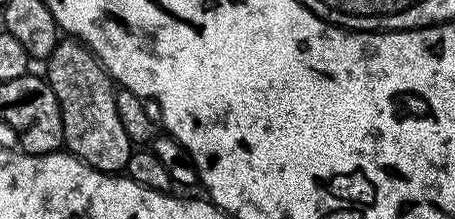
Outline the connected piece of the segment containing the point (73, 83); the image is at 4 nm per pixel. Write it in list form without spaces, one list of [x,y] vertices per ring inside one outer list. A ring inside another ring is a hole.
[[[64,37],[46,61],[46,78],[62,113],[64,147],[77,159],[99,171],[120,173],[125,170],[134,150],[132,138],[122,129],[118,117],[117,88],[108,70],[88,46],[78,39]]]

